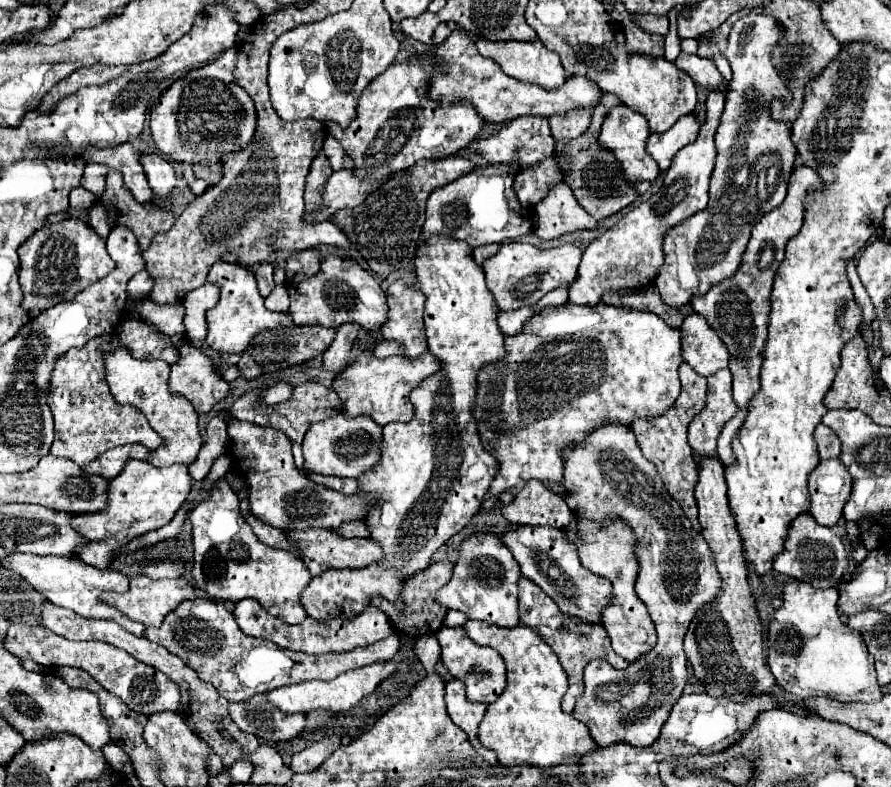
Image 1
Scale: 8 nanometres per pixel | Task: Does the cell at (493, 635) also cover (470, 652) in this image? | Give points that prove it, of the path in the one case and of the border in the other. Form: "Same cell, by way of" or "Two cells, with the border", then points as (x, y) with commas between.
Two cells, with the border (463, 627), (467, 636), (475, 644), (494, 648), (505, 661), (507, 687), (496, 702), (488, 705)

